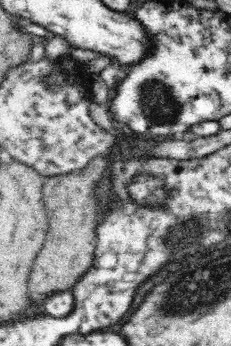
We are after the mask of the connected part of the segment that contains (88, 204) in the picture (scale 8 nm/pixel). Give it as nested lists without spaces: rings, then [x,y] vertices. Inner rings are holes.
[[[101,155],[94,157],[84,171],[57,175],[46,180],[42,198],[48,222],[44,244],[28,277],[27,294],[31,304],[43,306],[49,297],[57,293],[71,292],[75,283],[79,283],[85,277],[85,273],[93,267],[97,243],[95,229],[102,218],[104,205],[104,200],[97,203],[95,187],[106,181],[109,168],[105,156]]]

